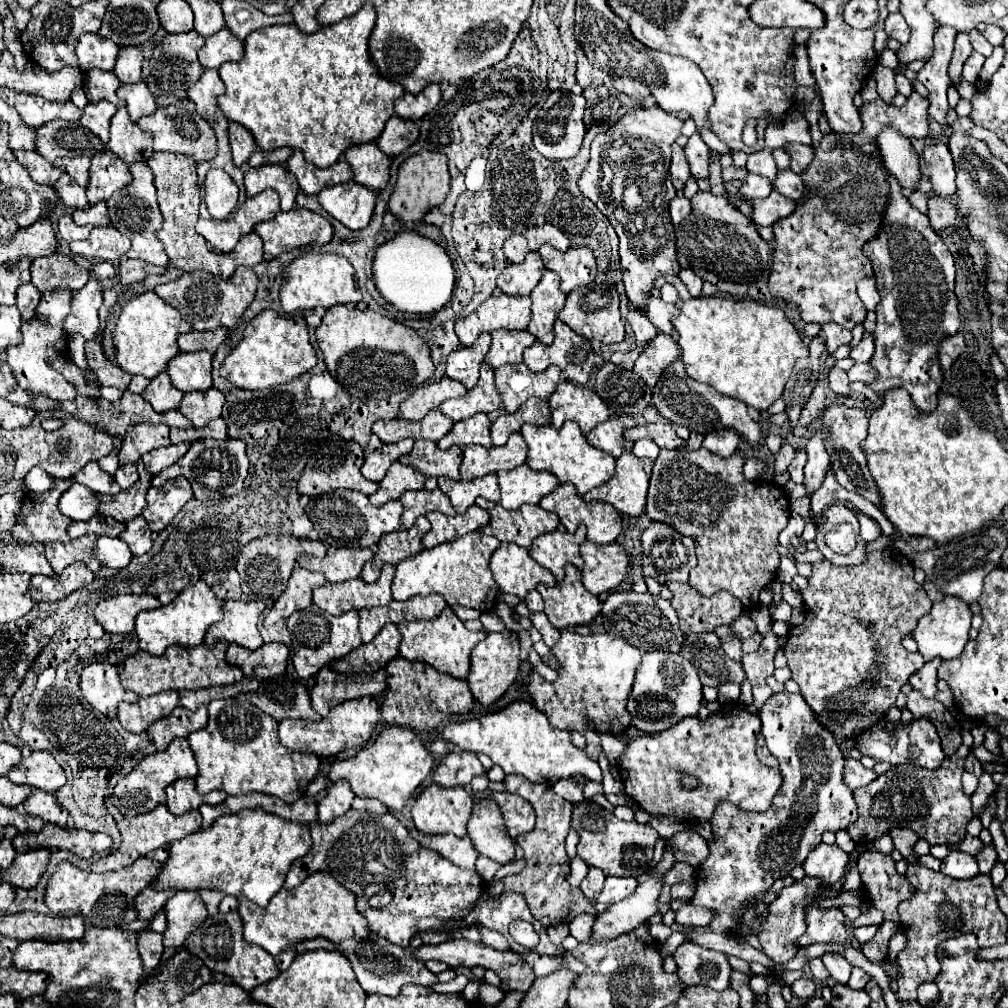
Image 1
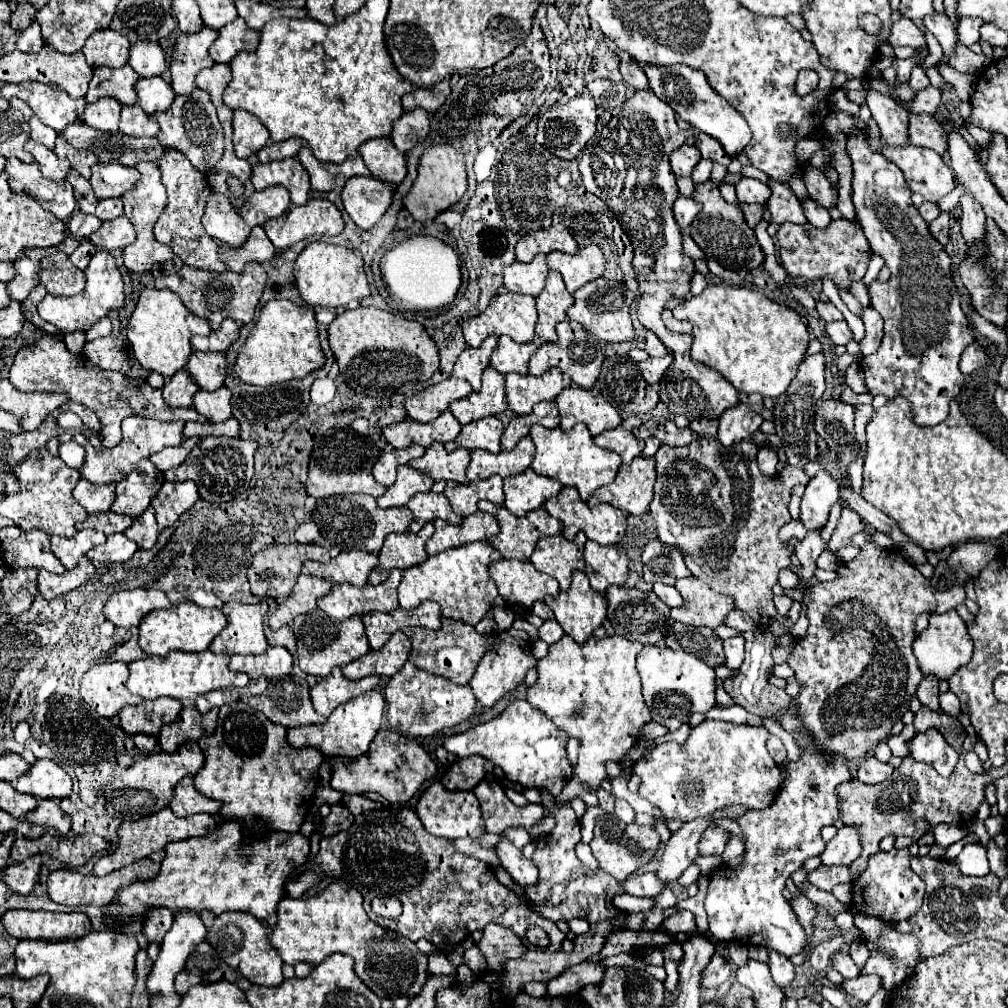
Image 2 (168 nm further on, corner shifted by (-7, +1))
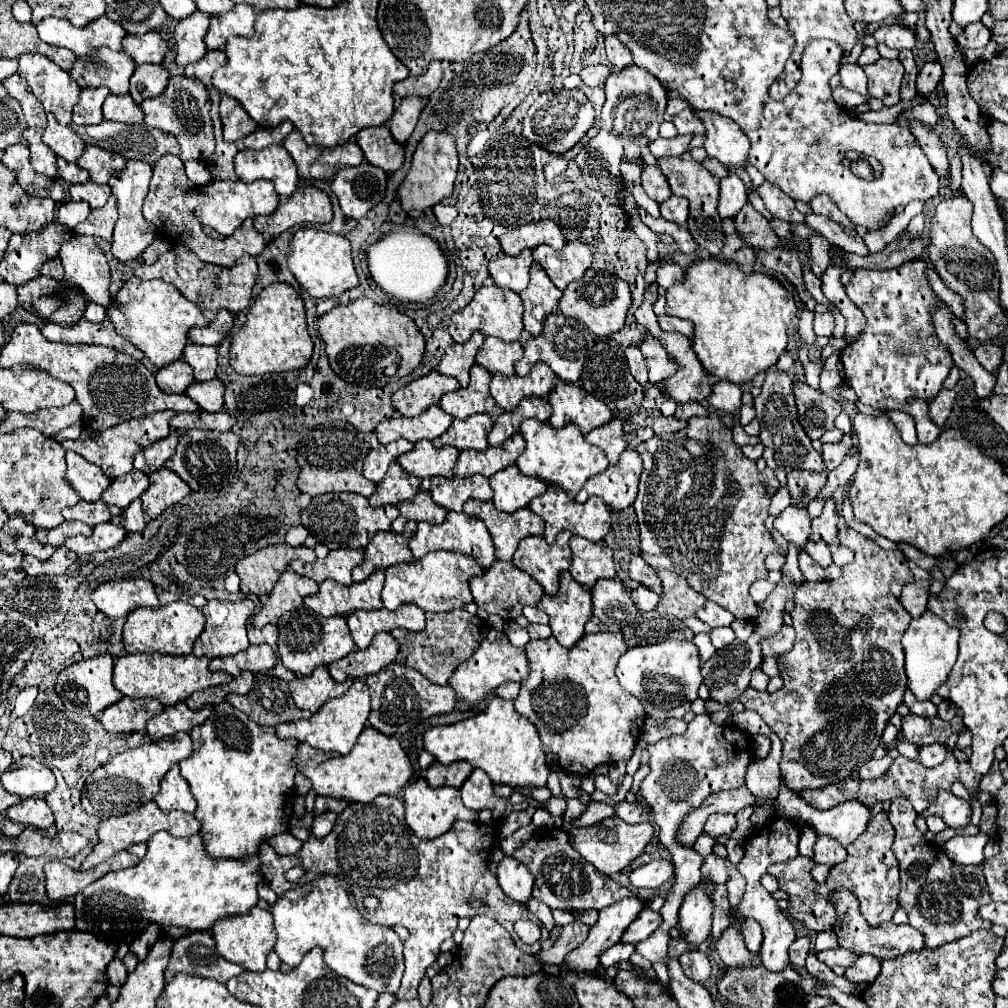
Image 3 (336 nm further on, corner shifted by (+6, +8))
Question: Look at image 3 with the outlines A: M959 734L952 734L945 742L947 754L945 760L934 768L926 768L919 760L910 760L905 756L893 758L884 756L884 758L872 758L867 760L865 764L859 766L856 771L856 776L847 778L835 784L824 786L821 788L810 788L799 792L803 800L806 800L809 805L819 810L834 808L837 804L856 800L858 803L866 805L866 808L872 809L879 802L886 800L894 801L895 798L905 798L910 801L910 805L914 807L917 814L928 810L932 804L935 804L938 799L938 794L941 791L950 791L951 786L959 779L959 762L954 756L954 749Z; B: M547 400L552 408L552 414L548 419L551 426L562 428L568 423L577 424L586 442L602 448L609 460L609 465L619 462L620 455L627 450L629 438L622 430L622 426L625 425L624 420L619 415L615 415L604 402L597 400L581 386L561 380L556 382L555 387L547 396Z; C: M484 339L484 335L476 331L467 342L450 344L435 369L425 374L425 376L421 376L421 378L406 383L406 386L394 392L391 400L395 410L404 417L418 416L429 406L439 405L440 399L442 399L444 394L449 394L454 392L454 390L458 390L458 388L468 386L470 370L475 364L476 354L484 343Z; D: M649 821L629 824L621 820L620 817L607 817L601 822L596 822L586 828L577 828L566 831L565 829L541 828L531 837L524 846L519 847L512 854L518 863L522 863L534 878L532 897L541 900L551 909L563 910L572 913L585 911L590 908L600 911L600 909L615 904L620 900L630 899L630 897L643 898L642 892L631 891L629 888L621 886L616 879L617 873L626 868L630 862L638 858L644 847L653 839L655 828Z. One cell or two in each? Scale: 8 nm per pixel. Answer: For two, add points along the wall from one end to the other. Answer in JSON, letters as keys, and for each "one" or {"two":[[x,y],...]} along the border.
{"A":{"two":[[893,760],[887,770],[876,778],[863,779],[855,776]]},"B":{"two":[[614,414],[606,423],[593,427],[584,435]]},"C":{"two":[[434,369],[446,375],[451,375],[461,387]]},"D":{"two":[[568,832],[569,843],[598,871],[613,878]]}}

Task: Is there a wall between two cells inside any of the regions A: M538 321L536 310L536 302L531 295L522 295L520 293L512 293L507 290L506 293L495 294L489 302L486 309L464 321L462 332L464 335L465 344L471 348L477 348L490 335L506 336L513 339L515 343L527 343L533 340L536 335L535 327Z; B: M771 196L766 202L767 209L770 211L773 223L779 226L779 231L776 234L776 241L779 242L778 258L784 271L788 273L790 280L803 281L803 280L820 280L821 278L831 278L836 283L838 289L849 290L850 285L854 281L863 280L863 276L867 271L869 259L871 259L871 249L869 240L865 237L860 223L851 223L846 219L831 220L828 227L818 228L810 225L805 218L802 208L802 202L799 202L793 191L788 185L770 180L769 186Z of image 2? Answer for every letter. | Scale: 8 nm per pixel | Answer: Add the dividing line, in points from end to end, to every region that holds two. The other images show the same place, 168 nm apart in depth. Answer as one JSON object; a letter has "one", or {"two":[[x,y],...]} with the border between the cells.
{"A":"one","B":{"two":[[807,222],[792,223],[788,221],[780,226]]}}

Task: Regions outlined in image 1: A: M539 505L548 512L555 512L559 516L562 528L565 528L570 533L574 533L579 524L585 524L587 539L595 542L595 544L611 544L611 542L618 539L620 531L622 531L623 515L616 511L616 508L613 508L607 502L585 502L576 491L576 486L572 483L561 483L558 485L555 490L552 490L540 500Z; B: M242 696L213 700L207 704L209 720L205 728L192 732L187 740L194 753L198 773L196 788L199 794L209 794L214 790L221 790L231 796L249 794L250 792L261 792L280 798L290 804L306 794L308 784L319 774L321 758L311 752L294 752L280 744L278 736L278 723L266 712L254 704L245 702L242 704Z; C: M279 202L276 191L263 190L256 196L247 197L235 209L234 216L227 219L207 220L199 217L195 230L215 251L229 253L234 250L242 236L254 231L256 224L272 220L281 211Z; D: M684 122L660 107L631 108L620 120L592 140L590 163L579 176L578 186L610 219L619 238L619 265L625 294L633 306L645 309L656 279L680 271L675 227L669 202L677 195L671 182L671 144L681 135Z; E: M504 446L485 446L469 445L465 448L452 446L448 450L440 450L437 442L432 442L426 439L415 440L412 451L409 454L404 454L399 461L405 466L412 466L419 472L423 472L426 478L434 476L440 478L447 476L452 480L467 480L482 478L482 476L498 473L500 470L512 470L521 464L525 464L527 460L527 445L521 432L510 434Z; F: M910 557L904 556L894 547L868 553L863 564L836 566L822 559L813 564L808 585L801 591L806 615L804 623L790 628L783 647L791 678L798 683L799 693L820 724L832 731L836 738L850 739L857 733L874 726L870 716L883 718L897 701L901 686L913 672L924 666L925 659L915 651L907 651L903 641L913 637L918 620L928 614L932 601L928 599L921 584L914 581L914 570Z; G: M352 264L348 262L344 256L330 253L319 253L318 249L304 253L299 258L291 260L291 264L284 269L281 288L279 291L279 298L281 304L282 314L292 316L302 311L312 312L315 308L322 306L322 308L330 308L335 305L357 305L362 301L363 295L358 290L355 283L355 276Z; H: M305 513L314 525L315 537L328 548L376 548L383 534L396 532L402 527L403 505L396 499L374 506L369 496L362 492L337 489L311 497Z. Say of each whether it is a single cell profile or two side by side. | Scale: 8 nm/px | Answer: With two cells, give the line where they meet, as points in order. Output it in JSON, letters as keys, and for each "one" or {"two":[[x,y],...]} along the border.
{"A":"one","B":"one","C":"one","D":"one","E":{"two":[[463,448],[459,465],[461,479]]},"F":"one","G":"one","H":"one"}

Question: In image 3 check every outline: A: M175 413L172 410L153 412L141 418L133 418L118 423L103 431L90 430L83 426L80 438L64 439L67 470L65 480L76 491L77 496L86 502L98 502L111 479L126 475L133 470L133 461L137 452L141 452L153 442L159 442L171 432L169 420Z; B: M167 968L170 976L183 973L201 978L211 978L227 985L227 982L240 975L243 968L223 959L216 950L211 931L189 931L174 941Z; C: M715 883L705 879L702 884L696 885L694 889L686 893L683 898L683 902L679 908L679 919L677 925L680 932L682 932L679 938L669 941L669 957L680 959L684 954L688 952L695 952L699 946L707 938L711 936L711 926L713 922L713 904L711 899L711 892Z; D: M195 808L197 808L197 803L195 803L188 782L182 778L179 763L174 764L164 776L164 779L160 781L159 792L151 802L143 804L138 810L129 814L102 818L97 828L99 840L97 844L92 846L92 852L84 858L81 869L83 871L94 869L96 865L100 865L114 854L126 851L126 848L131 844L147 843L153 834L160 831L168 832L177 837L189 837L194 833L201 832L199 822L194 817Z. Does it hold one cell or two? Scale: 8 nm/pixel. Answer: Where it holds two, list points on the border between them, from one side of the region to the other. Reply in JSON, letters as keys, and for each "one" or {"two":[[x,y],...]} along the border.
{"A":{"two":[[65,451],[76,451],[89,461],[92,461],[111,478]]},"B":"one","C":"one","D":{"two":[[153,798],[153,801],[164,811],[178,809],[193,813]]}}

